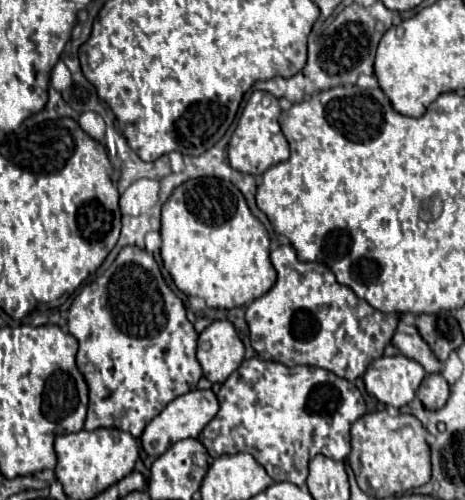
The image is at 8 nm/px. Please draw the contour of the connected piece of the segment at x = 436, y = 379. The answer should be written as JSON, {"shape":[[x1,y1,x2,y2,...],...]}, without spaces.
{"shape":[[433,373,433,375,425,375,425,379,421,381,419,389,417,389,417,397,421,399,421,403,425,405,425,409,429,411,437,411,441,409,447,399,449,399,449,383,443,379,441,373]]}

